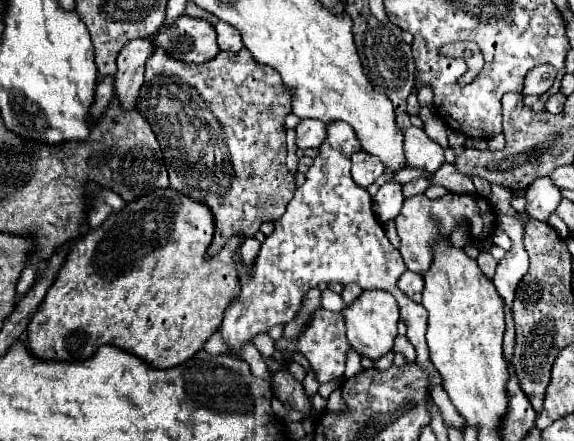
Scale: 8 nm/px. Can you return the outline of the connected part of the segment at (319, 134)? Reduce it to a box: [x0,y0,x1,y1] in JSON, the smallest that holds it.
[297,118,325,148]

